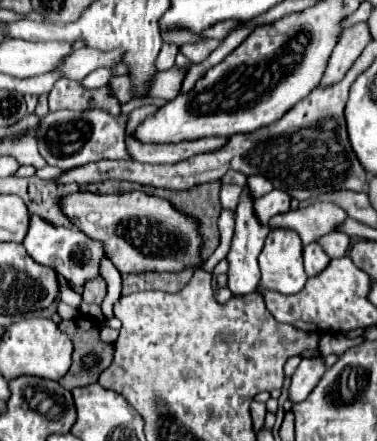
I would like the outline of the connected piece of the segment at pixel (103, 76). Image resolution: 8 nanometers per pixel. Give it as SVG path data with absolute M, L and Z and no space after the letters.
M98 68L98 70L90 72L80 84L86 86L88 90L94 90L94 88L102 88L102 86L106 86L106 84L110 82L110 78L112 78L110 68Z

